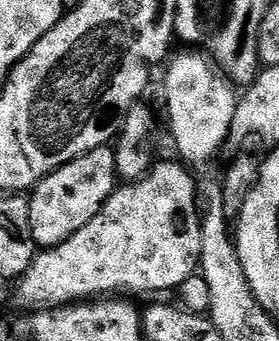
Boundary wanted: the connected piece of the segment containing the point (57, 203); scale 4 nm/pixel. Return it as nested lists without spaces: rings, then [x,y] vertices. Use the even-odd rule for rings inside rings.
[[[97,148],[48,174],[35,184],[29,197],[32,210],[32,238],[39,249],[60,246],[76,230],[88,226],[92,218],[102,209],[102,204],[114,193],[116,187],[116,162],[114,148]]]

